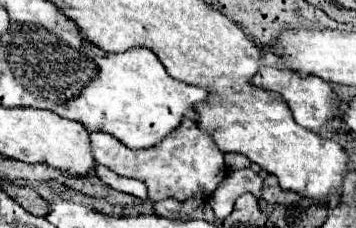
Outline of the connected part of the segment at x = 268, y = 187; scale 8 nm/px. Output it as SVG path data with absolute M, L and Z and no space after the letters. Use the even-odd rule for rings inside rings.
M268 175L268 177L264 179L264 185L262 185L262 199L264 199L264 201L268 201L268 203L290 205L290 203L298 201L300 197L296 197L296 193L282 193L282 189L278 187L276 177Z

